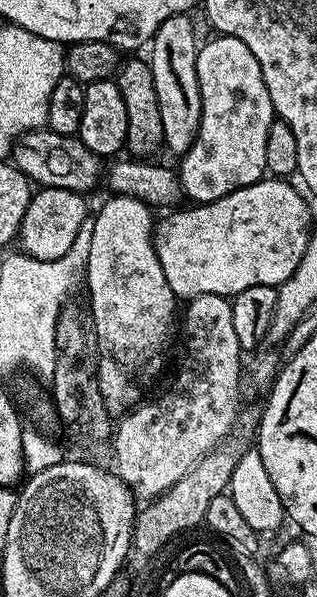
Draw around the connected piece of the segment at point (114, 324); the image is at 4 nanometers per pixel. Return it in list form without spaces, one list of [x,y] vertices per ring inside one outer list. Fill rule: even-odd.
[[[118,194],[112,197],[109,197],[109,202],[105,204],[104,207],[101,208],[100,211],[95,211],[94,217],[90,222],[90,229],[92,235],[90,236],[90,256],[88,257],[88,269],[86,271],[86,287],[88,286],[88,298],[92,301],[92,306],[90,305],[90,313],[92,316],[92,323],[94,324],[94,328],[96,329],[96,348],[100,351],[100,367],[98,368],[98,384],[102,388],[102,400],[106,404],[106,408],[108,409],[108,413],[113,416],[119,416],[129,410],[132,409],[133,406],[137,405],[145,397],[143,386],[148,386],[152,381],[155,380],[156,377],[159,376],[160,373],[164,370],[164,357],[168,354],[168,345],[172,342],[172,325],[177,325],[178,322],[178,306],[176,310],[176,305],[178,305],[178,299],[176,297],[175,292],[170,288],[170,284],[166,280],[166,272],[162,272],[162,264],[158,260],[158,256],[156,255],[156,243],[154,241],[154,217],[152,218],[152,214],[154,214],[153,207],[148,206],[142,200],[138,200],[137,198],[131,198],[130,196],[124,196],[122,194]]]

